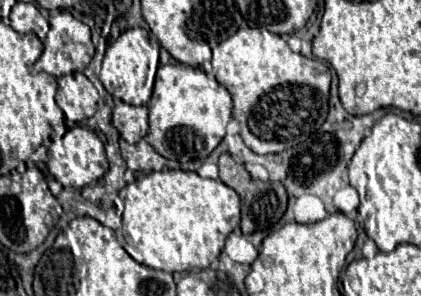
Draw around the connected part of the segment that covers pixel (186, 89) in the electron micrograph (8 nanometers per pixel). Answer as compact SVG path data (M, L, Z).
M160 65L154 81L154 93L147 104L149 111L149 130L146 139L152 147L166 159L176 159L188 163L192 159L206 159L226 135L226 125L232 117L232 97L226 87L216 79L208 77L200 67L188 65Z

